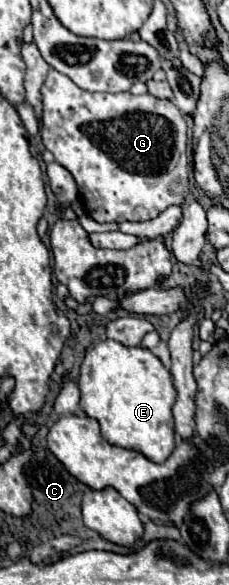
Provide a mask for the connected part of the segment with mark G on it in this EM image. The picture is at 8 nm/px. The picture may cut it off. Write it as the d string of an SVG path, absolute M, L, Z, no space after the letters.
M50 69L48 77L46 77L46 83L42 85L42 103L44 103L44 113L42 113L42 125L40 125L40 137L44 141L44 147L56 157L56 161L66 167L72 177L76 179L76 185L80 185L80 195L82 195L82 201L84 201L84 209L86 213L98 221L98 223L122 223L122 221L146 221L146 219L154 219L158 213L162 213L166 207L170 205L180 205L184 201L184 197L188 195L188 183L189 183L189 168L188 158L186 154L187 145L187 124L184 121L184 117L180 115L178 107L168 101L168 99L156 99L152 97L150 93L144 93L144 95L132 95L132 93L90 93L90 91L84 91L80 89L70 77L58 73L56 69Z

